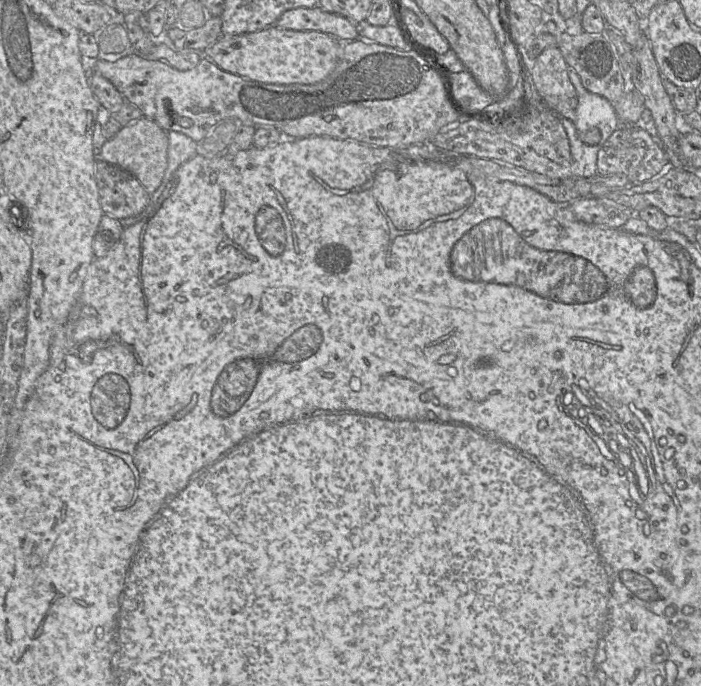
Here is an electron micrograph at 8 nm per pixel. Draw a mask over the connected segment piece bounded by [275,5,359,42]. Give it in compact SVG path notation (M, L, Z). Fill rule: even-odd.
M318 5L287 10L281 14L275 25L282 29L324 32L340 42L359 38L359 25L343 16L327 12Z

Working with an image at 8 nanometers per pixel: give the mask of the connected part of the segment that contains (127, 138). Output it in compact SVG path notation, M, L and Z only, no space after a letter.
M142 117L122 126L113 138L106 140L98 151L98 158L131 173L151 194L161 185L168 166L167 132L151 119Z

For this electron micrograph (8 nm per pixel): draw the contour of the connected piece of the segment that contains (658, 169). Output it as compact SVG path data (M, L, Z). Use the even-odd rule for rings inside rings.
M622 125L606 140L598 152L597 171L600 175L623 174L631 183L654 179L673 168L665 150L655 142L650 133L633 125Z

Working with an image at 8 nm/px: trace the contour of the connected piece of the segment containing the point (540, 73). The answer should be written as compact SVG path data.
M549 47L536 57L530 77L538 94L556 114L574 120L578 97L568 70L560 50Z

